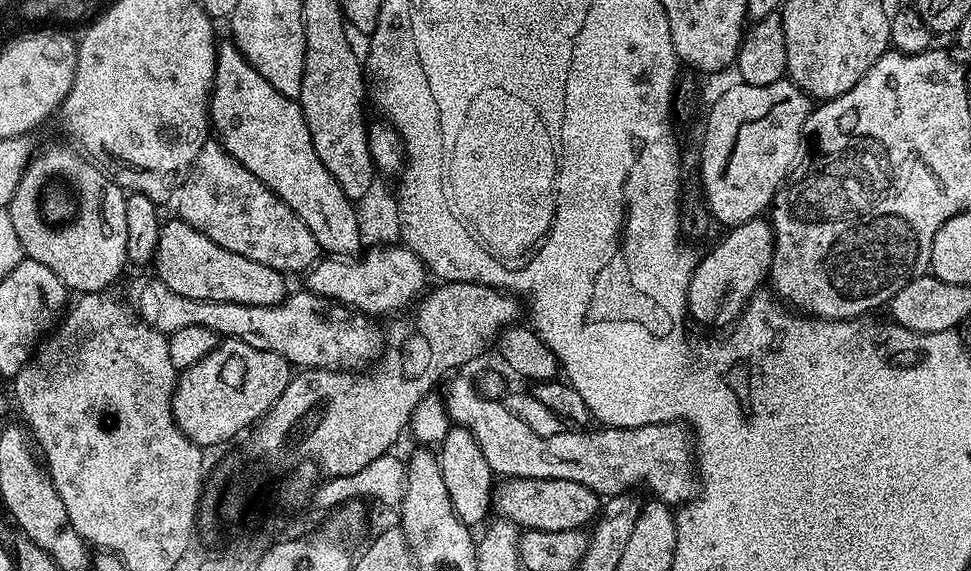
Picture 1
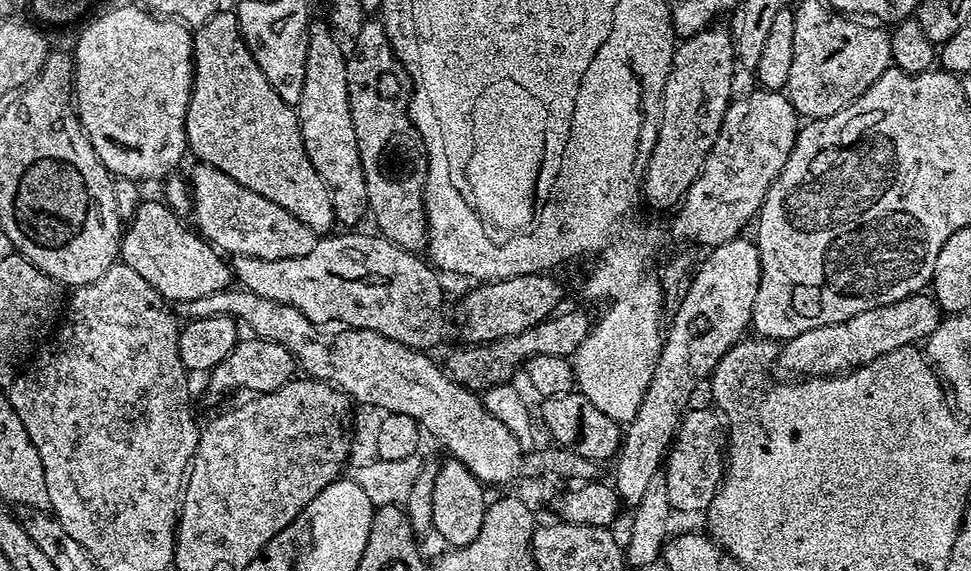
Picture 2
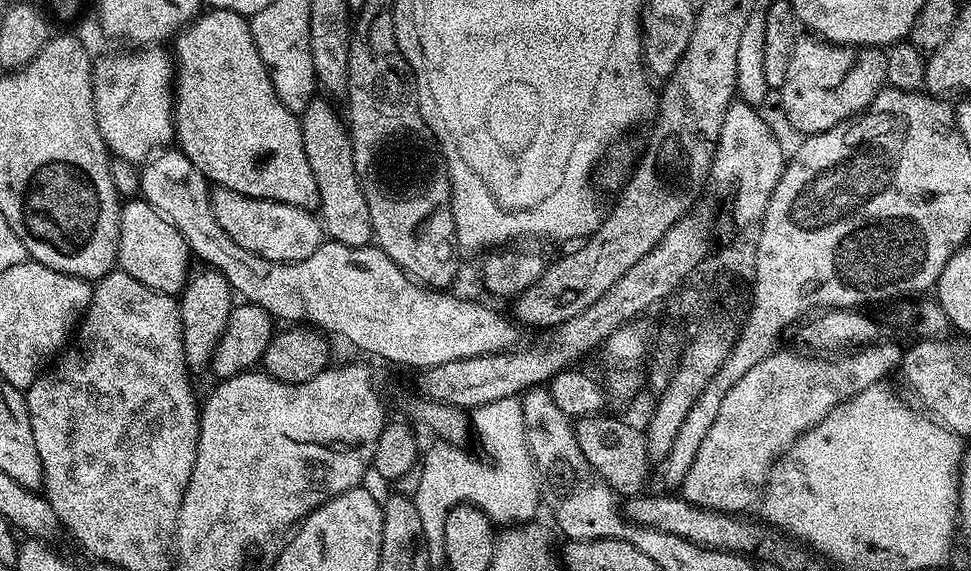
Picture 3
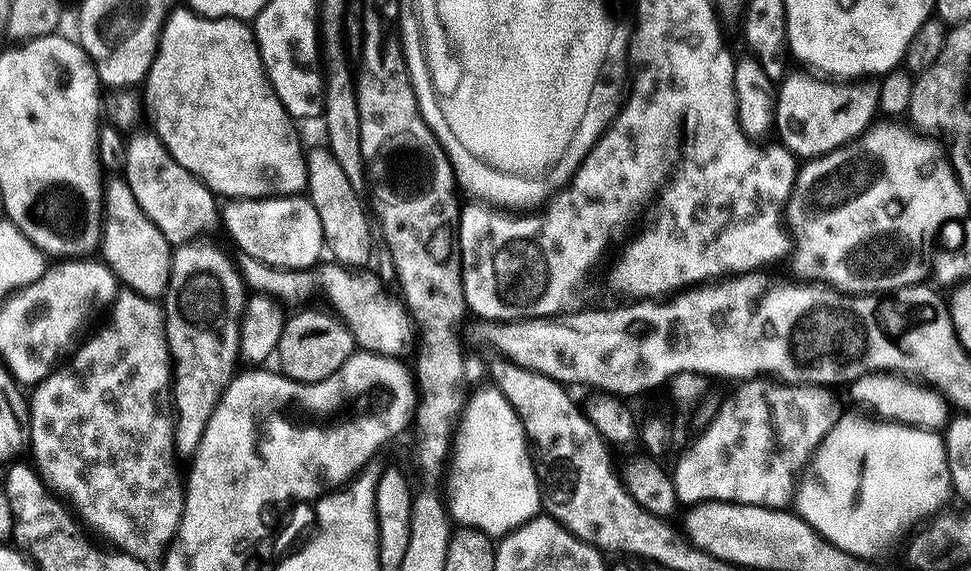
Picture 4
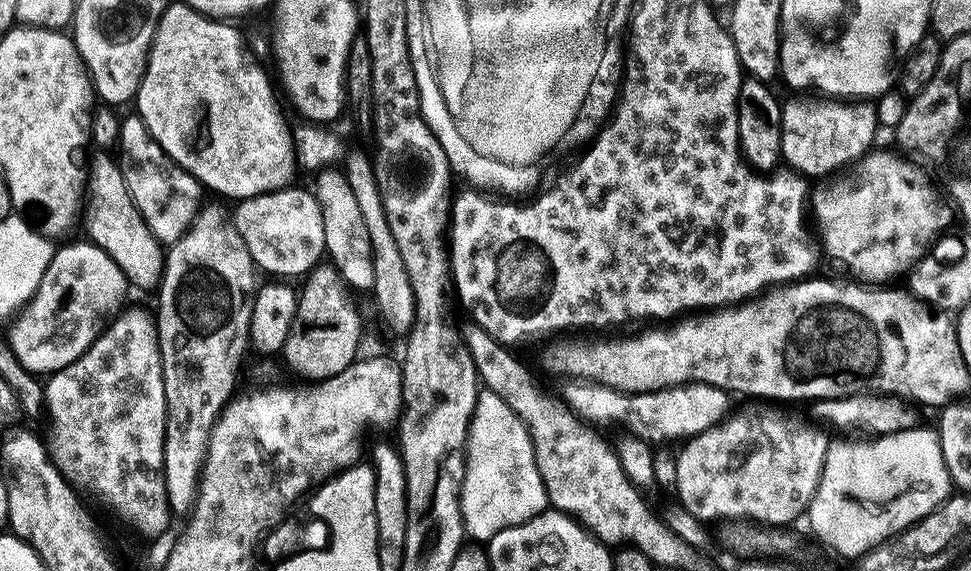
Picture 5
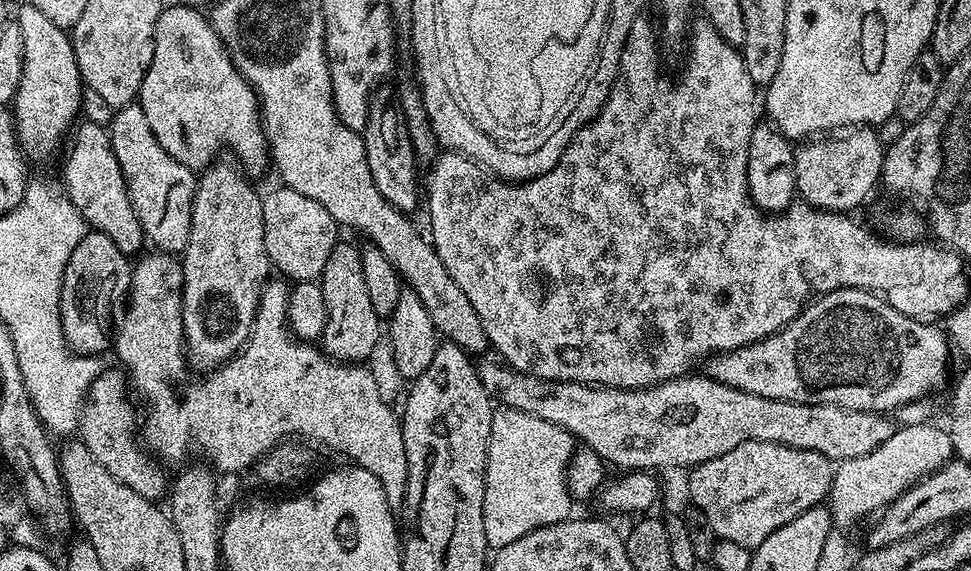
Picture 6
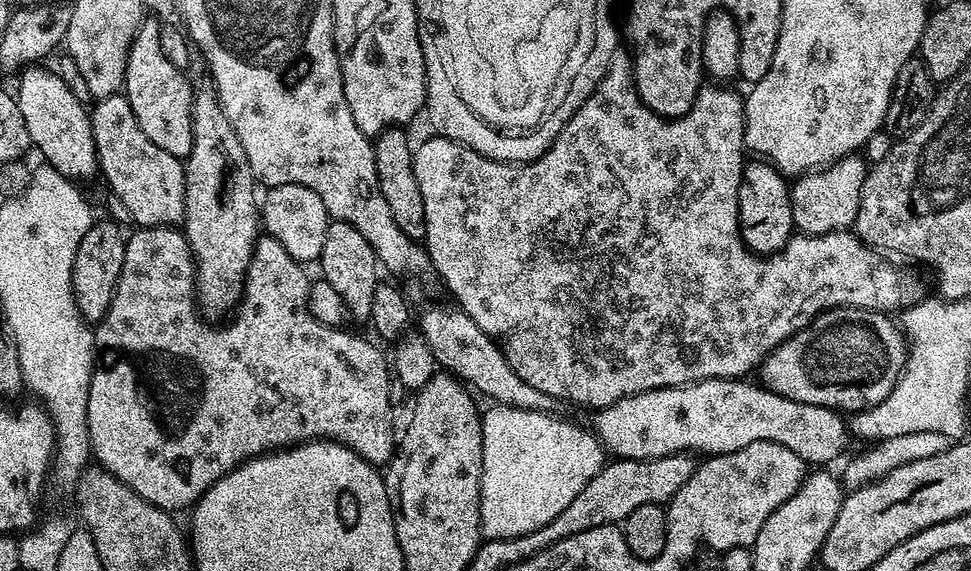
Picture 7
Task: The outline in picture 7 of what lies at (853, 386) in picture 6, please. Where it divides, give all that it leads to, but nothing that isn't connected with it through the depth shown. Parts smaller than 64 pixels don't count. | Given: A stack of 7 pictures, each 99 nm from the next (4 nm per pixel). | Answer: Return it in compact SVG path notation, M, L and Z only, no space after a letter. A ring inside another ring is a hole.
M831 308L828 312L823 312L817 316L811 324L798 329L788 340L778 345L775 350L764 359L763 364L758 369L759 383L768 388L771 392L776 392L780 396L790 398L794 402L806 402L807 404L817 404L823 408L839 410L844 414L855 414L864 412L867 408L874 407L878 402L882 402L894 390L894 386L900 377L900 371L904 369L904 361L908 359L908 346L903 332L900 331L897 321L891 315L882 312L871 312L869 308Z

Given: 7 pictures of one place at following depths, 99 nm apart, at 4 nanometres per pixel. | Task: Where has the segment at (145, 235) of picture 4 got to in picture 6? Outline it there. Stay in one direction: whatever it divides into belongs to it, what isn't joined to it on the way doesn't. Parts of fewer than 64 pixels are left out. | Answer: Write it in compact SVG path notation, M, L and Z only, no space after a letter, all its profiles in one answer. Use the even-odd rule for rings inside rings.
M81 119L71 129L63 152L63 191L82 214L85 225L89 229L106 234L106 238L110 238L110 242L114 242L114 246L118 246L118 250L125 254L133 254L132 252L136 251L139 253L146 244L144 231L134 214L134 206L128 197L128 188L124 184L118 158L114 158L109 129Z

